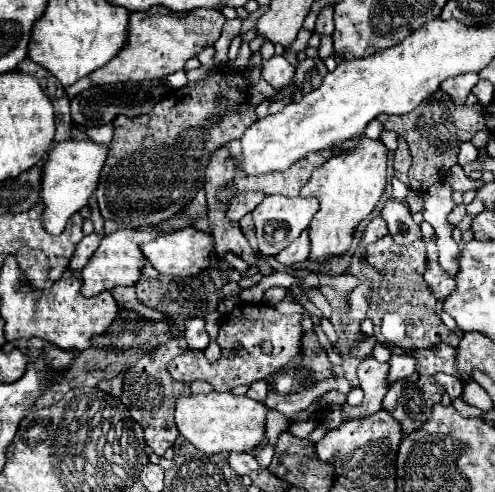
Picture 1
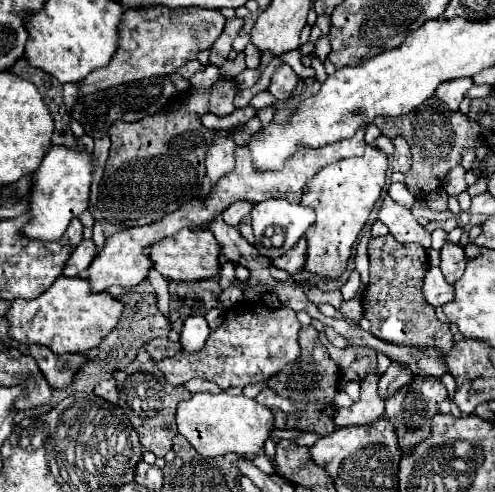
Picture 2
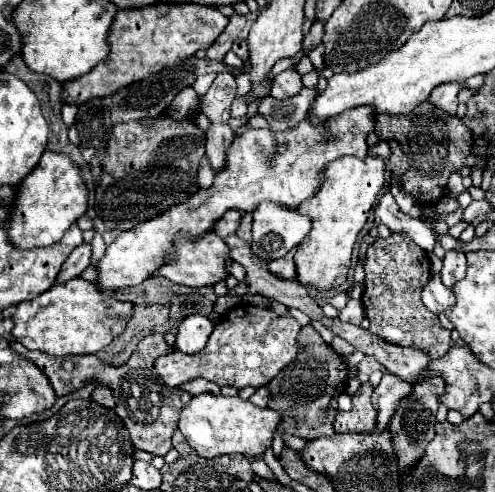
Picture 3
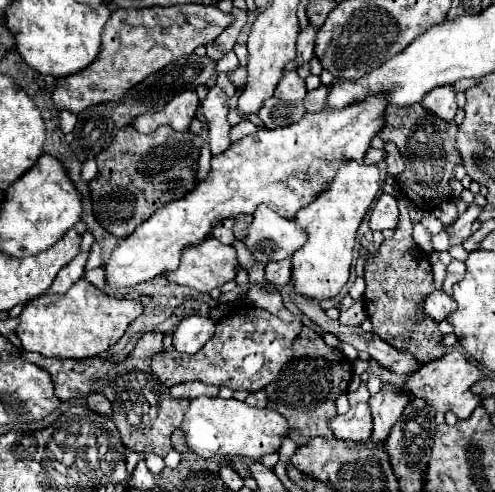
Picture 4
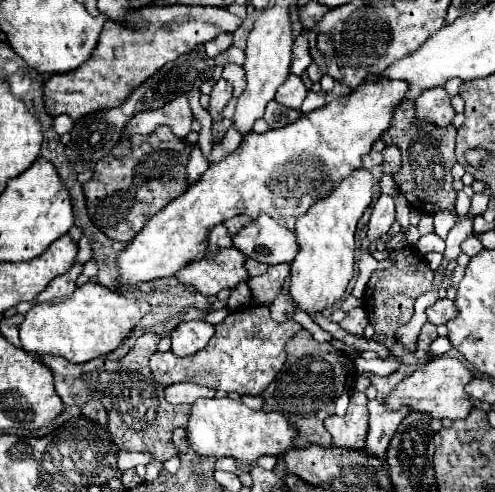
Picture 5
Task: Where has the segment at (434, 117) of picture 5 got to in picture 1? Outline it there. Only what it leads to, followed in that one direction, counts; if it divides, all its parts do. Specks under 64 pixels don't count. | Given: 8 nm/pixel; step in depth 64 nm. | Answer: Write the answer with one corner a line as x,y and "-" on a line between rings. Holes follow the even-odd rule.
462,74
462,76
454,76
442,82
440,90
446,92
454,104
464,104
466,96
470,94
472,86
478,82
478,74

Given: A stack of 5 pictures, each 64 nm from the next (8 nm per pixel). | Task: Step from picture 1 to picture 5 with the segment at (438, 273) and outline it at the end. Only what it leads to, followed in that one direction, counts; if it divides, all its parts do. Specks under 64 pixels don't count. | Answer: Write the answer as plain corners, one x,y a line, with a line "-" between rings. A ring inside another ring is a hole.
448,298
438,300
432,308
428,308
428,310
426,310
426,314
428,314
428,322
432,322
434,326
448,324
448,320
456,318
456,312
458,312
456,304
454,304
452,300
448,300

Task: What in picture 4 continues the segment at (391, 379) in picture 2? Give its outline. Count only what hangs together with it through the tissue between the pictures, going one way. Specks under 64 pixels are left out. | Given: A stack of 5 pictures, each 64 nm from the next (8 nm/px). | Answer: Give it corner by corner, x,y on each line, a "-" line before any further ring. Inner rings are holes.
386,384
376,396
370,398
370,410
372,410
372,444
384,444
388,438
388,432
396,420
400,420
404,408
408,406
408,396
402,394
402,388
396,388
392,384

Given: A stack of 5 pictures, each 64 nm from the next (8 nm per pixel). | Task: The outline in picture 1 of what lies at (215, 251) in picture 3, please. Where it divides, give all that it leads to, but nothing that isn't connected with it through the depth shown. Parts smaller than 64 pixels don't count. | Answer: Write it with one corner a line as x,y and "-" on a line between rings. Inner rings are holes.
182,228
172,234
162,234
158,236
158,240
143,244
141,250
160,274
174,276
174,278
188,278
188,276
196,276
210,268
214,240
208,232
196,230
196,228

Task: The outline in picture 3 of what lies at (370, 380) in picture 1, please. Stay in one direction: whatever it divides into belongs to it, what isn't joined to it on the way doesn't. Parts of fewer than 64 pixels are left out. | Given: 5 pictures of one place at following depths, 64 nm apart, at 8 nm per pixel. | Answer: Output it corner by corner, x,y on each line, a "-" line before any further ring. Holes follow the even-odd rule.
364,382
358,390
358,394
352,396
352,410
350,412
338,412
334,420
334,430
340,434
346,432
372,432
376,428
376,410
370,402
374,388

